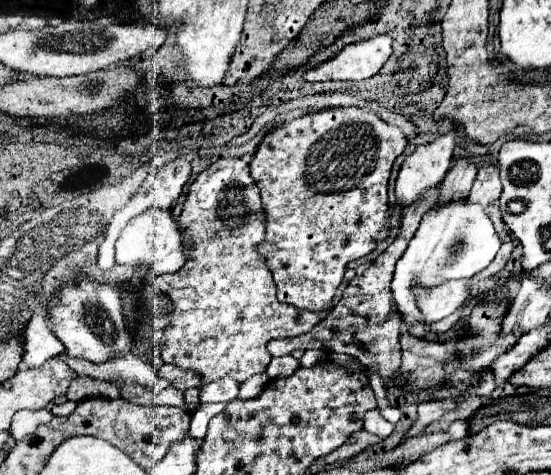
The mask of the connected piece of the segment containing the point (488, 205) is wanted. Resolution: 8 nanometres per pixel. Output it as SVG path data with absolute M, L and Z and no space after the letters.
M483 165L473 181L471 193L465 199L467 203L479 203L485 213L501 225L499 213L499 195L501 195L501 181L499 181L499 167L497 165Z

